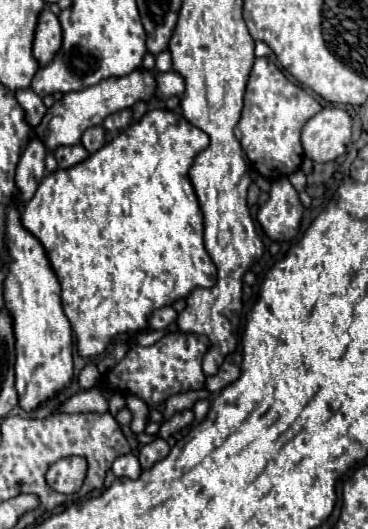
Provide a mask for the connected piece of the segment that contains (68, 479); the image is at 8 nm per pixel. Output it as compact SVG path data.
M69 456L53 462L45 478L55 492L73 494L83 486L85 474L87 474L87 460L81 456Z

